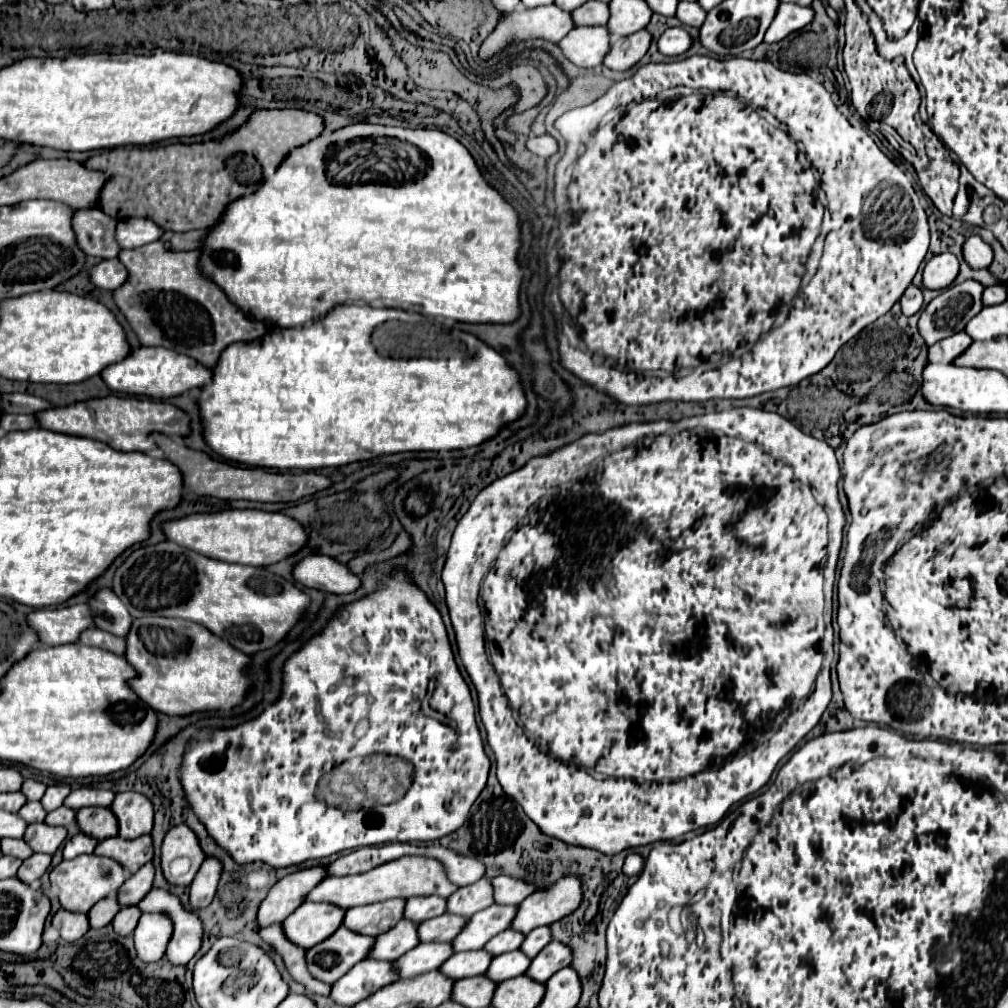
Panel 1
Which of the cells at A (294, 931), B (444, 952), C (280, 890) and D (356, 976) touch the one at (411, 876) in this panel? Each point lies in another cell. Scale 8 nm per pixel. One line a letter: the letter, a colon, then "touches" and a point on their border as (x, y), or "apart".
A: touches (327, 902)
B: apart
C: touches (314, 887)
D: apart

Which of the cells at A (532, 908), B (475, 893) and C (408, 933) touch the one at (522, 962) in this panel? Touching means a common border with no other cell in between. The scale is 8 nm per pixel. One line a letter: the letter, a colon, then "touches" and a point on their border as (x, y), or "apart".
A: apart
B: apart
C: apart

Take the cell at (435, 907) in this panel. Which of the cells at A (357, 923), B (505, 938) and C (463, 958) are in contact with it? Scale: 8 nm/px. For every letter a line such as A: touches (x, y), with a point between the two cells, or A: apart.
A: touches (404, 909)
B: apart
C: apart

